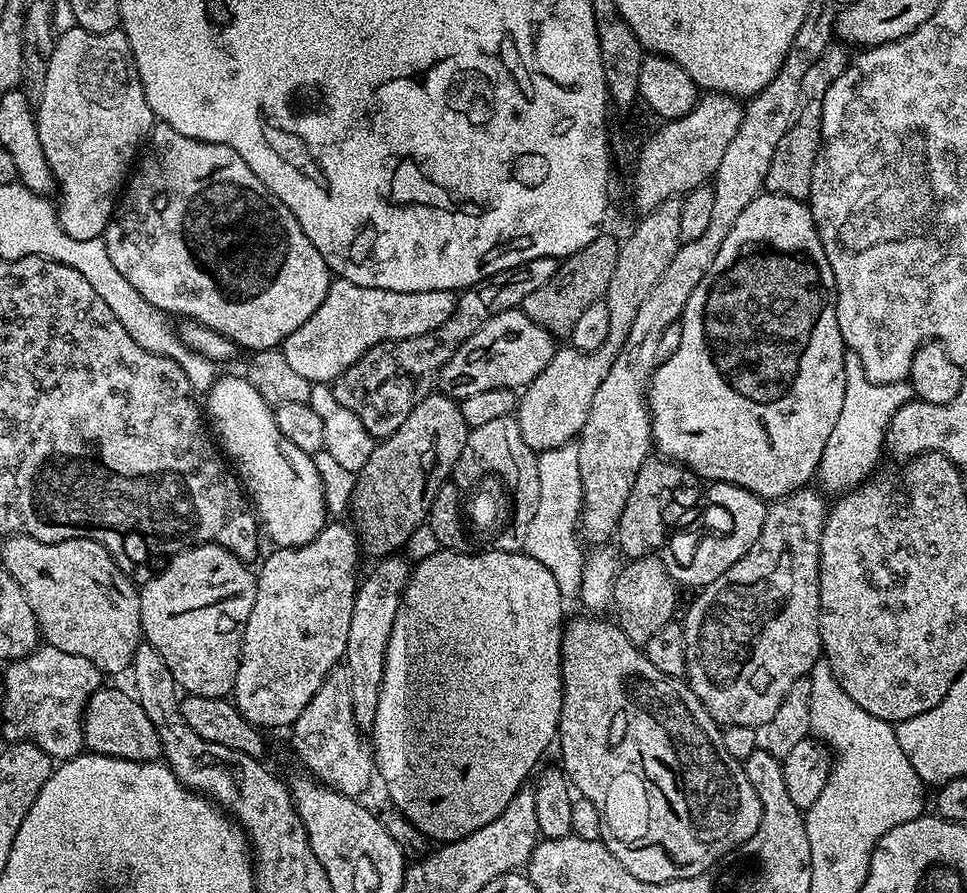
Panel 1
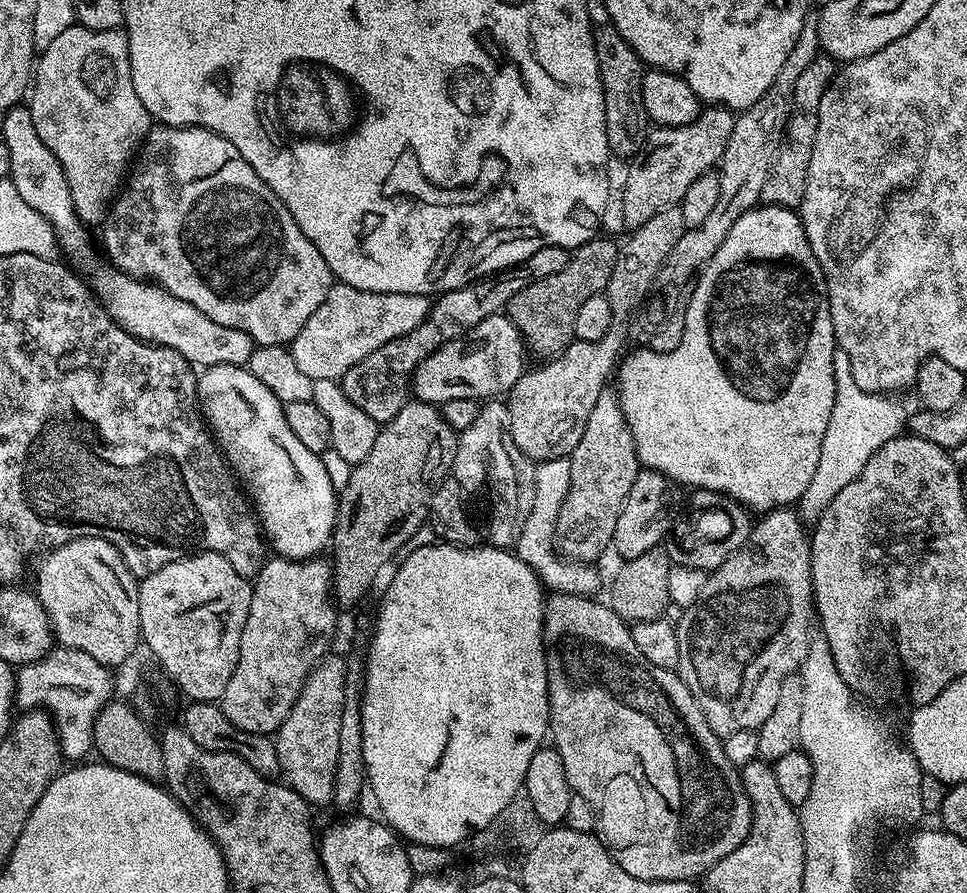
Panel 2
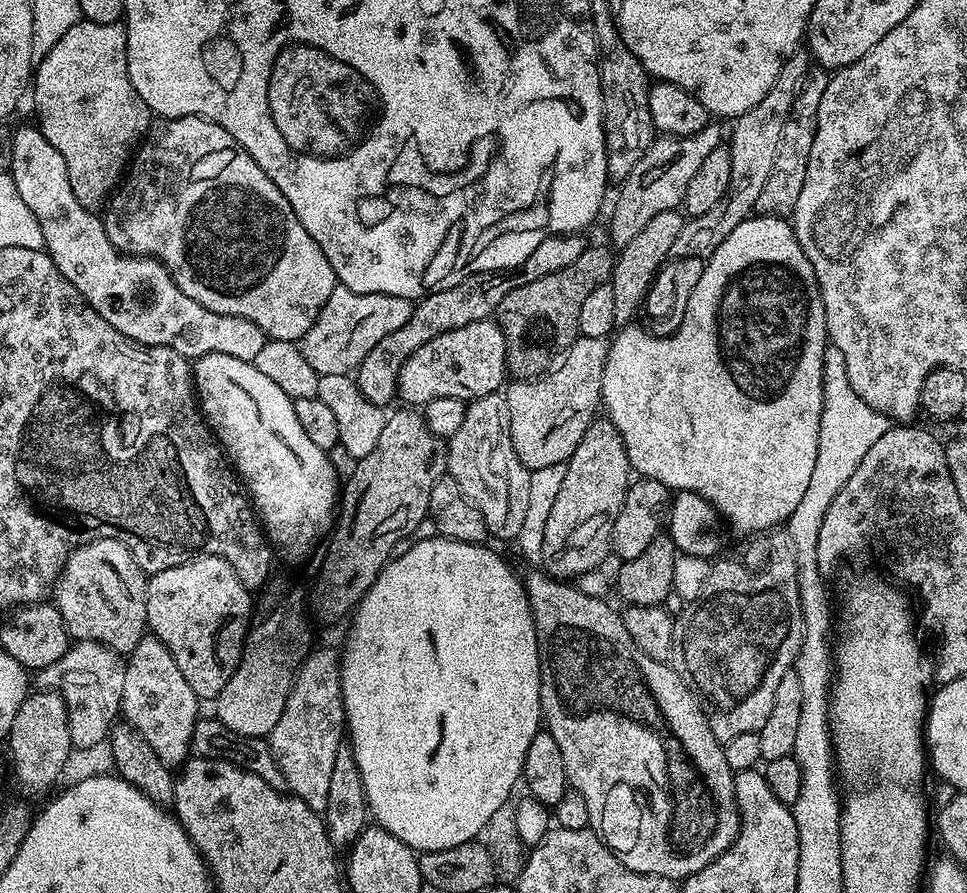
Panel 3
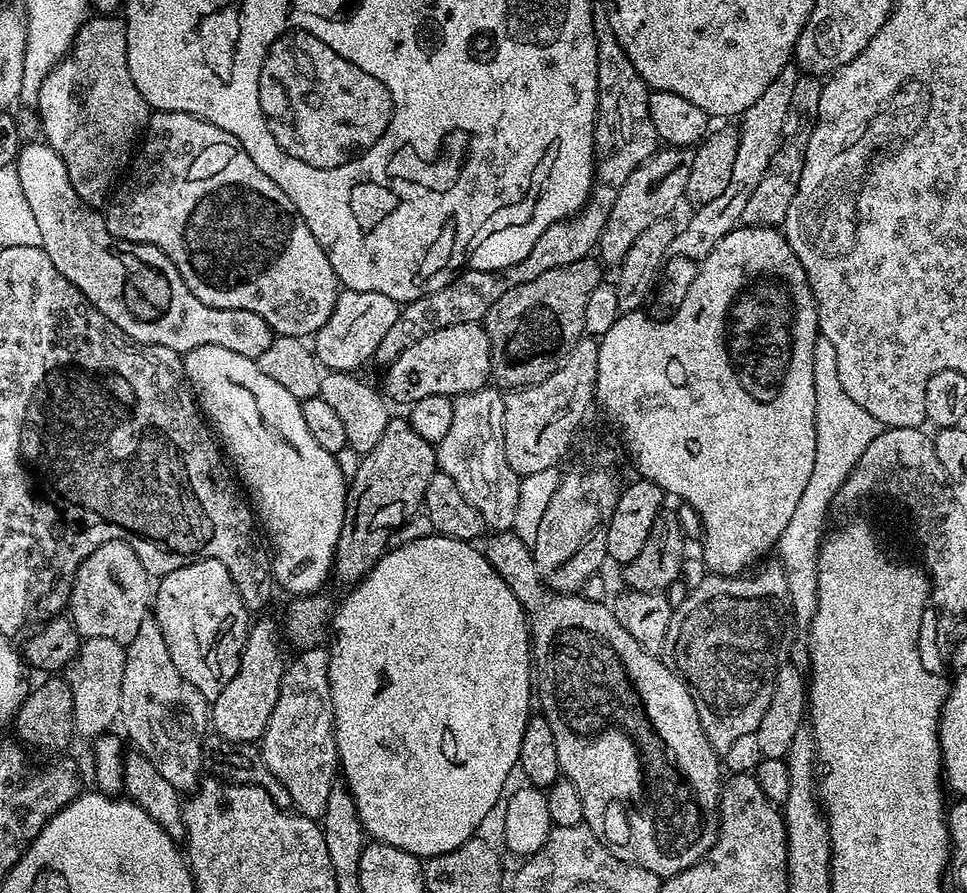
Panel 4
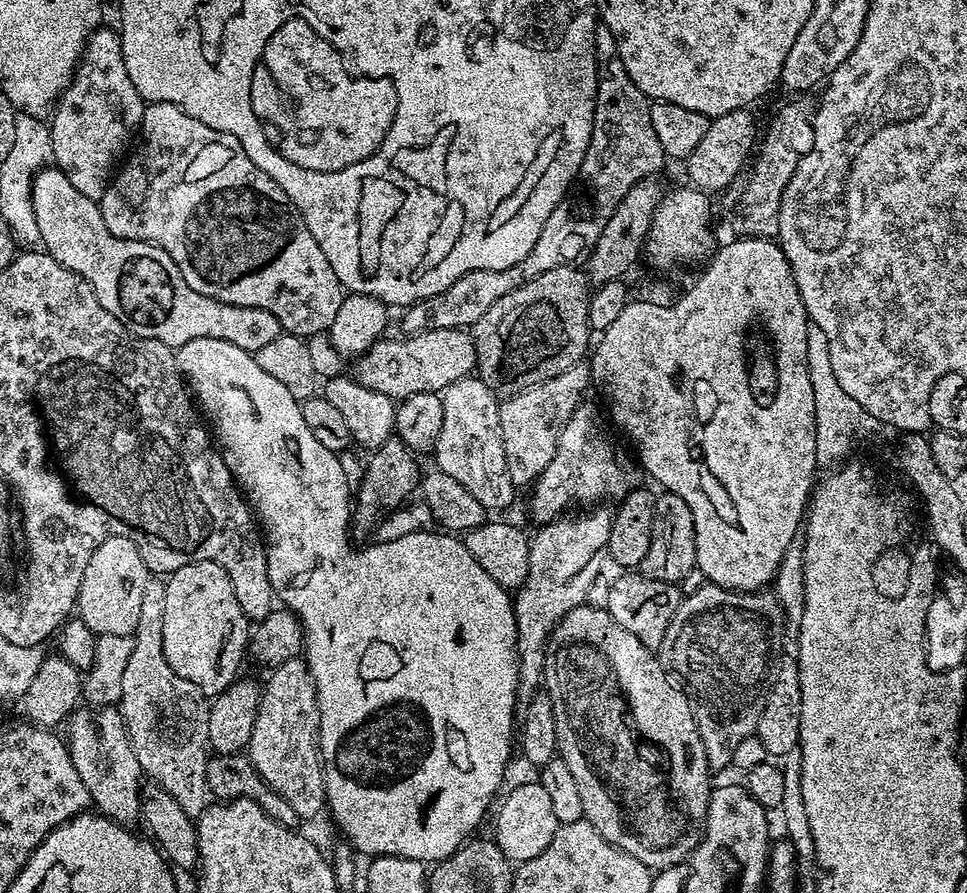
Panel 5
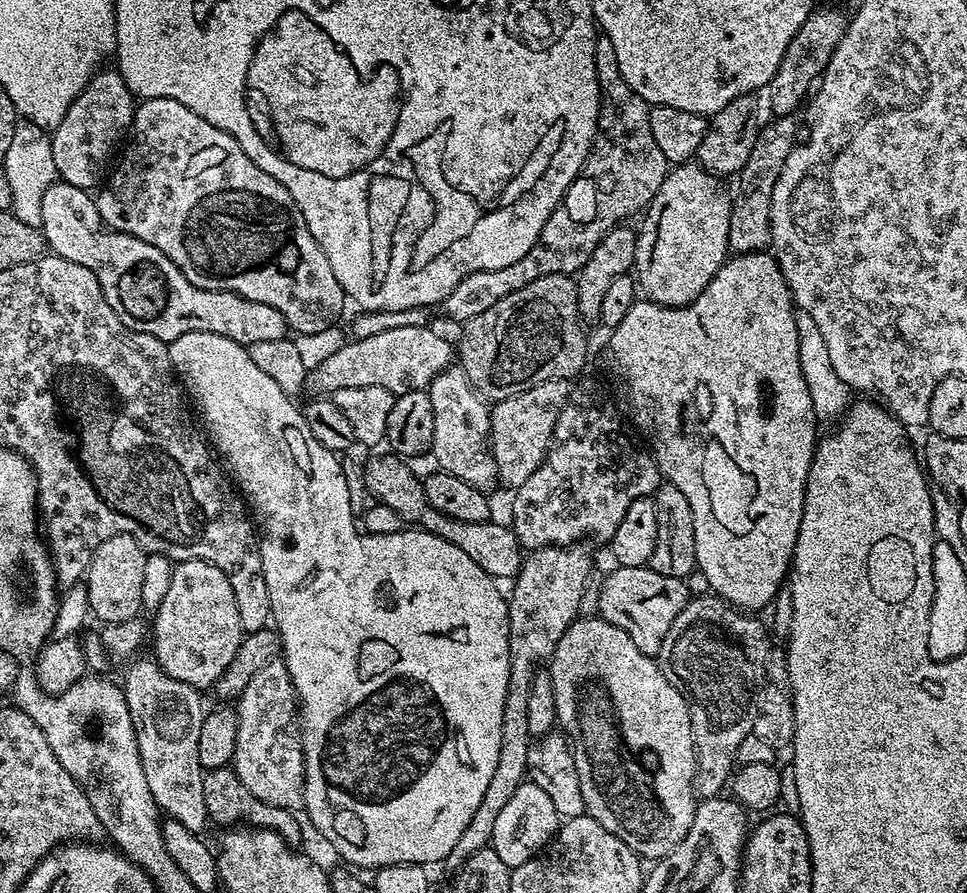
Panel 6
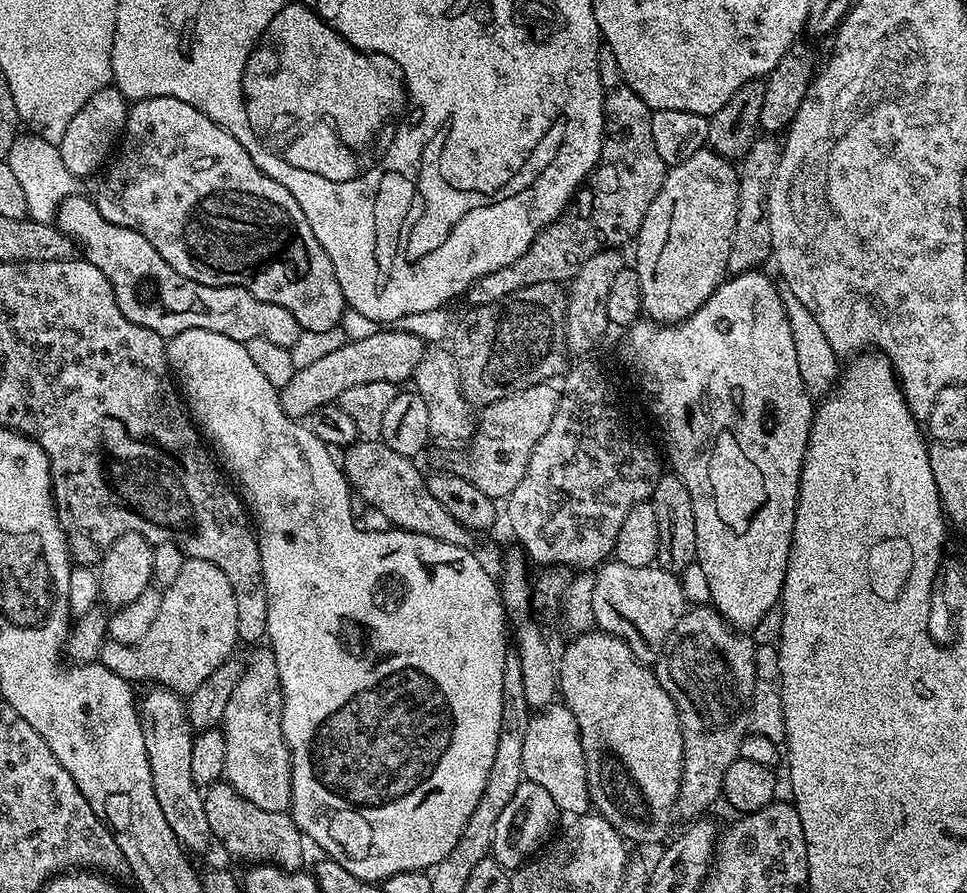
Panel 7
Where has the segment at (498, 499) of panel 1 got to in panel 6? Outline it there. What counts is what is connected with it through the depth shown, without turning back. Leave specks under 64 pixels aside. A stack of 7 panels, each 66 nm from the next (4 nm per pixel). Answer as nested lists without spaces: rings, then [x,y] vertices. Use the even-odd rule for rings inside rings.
[[[449,366],[439,372],[426,391],[430,404],[434,406],[434,438],[430,456],[436,459],[435,467],[481,490],[497,487],[496,463],[490,447],[492,413],[489,401],[472,387],[470,378],[466,378],[459,366]]]

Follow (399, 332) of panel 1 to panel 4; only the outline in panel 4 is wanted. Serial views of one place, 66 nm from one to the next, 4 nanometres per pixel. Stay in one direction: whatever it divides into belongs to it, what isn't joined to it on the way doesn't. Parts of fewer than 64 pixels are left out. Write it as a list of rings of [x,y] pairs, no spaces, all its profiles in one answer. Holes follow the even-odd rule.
[[[344,290],[336,297],[330,318],[317,330],[314,337],[316,359],[325,369],[333,372],[360,370],[367,360],[371,361],[378,350],[378,342],[398,322],[401,305],[394,298],[377,292]]]

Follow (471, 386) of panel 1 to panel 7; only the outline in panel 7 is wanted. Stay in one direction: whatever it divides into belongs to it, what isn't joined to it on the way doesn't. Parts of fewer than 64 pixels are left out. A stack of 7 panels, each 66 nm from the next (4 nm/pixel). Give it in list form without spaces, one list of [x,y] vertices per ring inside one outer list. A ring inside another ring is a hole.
[[[381,330],[370,338],[349,340],[330,354],[323,355],[318,362],[310,366],[296,369],[294,378],[279,389],[280,405],[287,416],[293,420],[303,421],[318,406],[335,404],[341,394],[354,386],[362,386],[365,382],[390,382],[397,386],[403,385],[403,380],[411,381],[416,374],[418,362],[422,362],[426,351],[426,343],[412,333]]]

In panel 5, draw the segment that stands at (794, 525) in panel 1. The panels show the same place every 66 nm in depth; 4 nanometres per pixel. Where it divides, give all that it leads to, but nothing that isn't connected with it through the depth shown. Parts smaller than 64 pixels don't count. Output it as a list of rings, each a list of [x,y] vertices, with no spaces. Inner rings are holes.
[[[706,582],[700,589],[685,595],[672,616],[658,649],[658,659],[669,676],[682,682],[684,694],[692,704],[694,722],[704,743],[709,769],[727,769],[738,742],[755,733],[764,705],[770,665],[774,659],[772,643],[776,636],[777,640],[784,636],[784,611],[772,590],[737,592]]]

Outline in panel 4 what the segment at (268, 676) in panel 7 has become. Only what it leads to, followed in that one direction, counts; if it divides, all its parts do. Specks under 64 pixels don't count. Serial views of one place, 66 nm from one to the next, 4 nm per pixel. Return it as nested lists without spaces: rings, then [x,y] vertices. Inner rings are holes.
[[[324,646],[303,649],[296,661],[284,669],[280,697],[274,702],[270,722],[258,741],[266,766],[290,790],[295,811],[319,821],[330,799],[330,790],[338,776],[336,727],[328,677],[328,653]]]

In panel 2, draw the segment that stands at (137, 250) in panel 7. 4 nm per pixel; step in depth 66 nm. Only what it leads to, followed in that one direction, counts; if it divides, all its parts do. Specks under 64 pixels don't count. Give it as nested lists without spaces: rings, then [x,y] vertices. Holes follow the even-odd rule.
[[[17,106],[6,114],[6,122],[2,125],[2,143],[6,150],[10,150],[10,177],[12,184],[22,194],[25,202],[30,202],[34,210],[38,210],[46,222],[54,230],[59,247],[64,248],[84,248],[88,244],[89,229],[80,223],[78,214],[74,210],[74,202],[70,198],[70,186],[66,186],[66,174],[62,174],[62,166],[58,158],[38,138],[38,130],[34,130],[32,121],[32,110],[28,106]],[[119,270],[111,271],[97,274],[94,291],[112,319],[121,324],[131,336],[149,344],[159,344],[161,348],[172,348],[182,354],[182,358],[186,358],[189,364],[201,369],[219,364],[247,365],[254,347],[250,334],[230,326],[218,326],[214,318],[206,318],[202,310],[190,306],[190,302],[182,302],[182,298],[174,298],[174,294],[159,284],[127,276]]]

